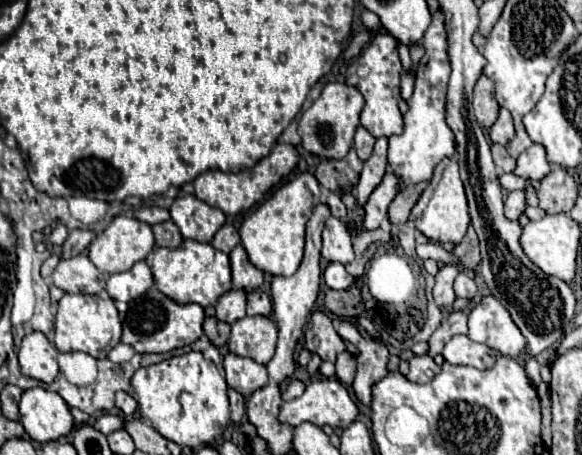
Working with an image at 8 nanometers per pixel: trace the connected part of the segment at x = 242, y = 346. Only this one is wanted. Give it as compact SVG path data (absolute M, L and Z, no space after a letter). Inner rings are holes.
M245 316L231 326L229 352L267 364L275 354L277 326L267 316Z

